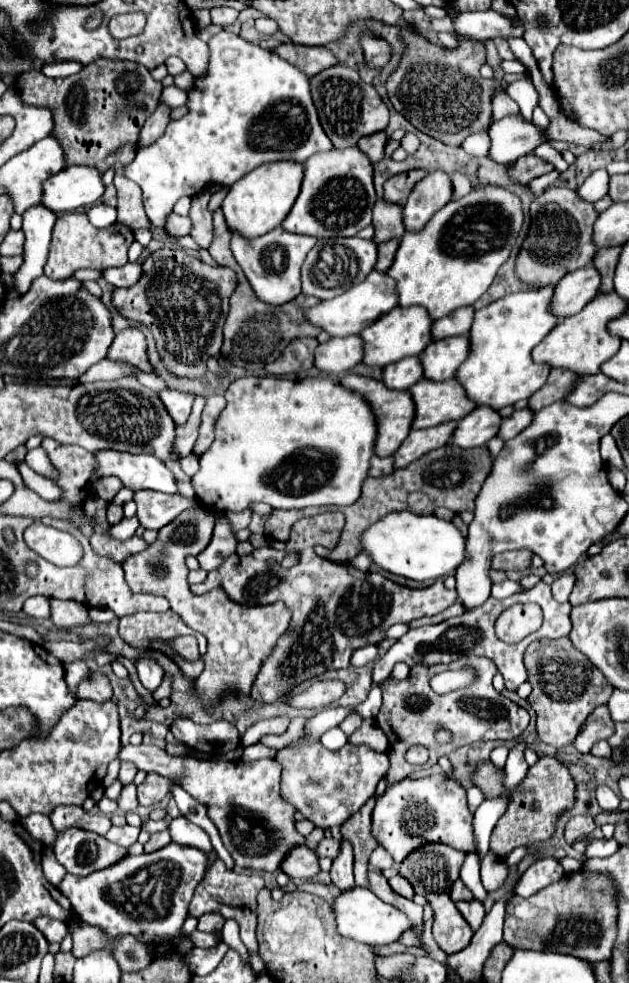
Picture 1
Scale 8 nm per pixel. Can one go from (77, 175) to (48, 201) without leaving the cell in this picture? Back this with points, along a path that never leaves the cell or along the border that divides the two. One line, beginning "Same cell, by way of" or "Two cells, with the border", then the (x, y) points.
Same cell, by way of (61, 186)

